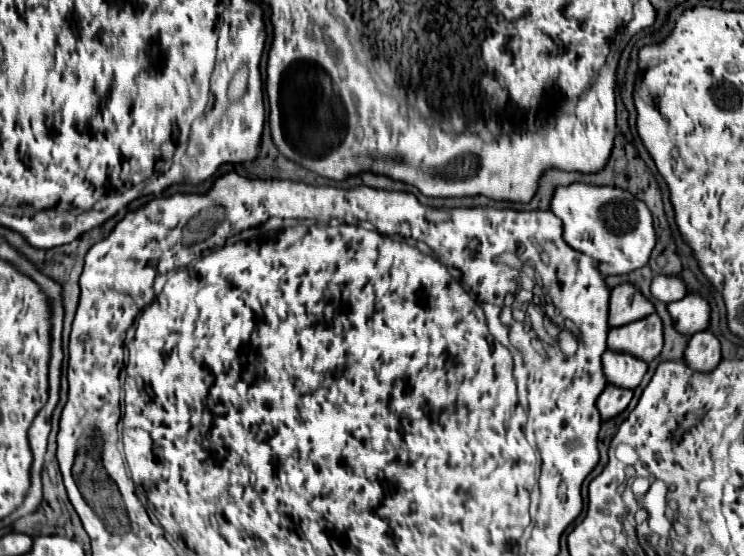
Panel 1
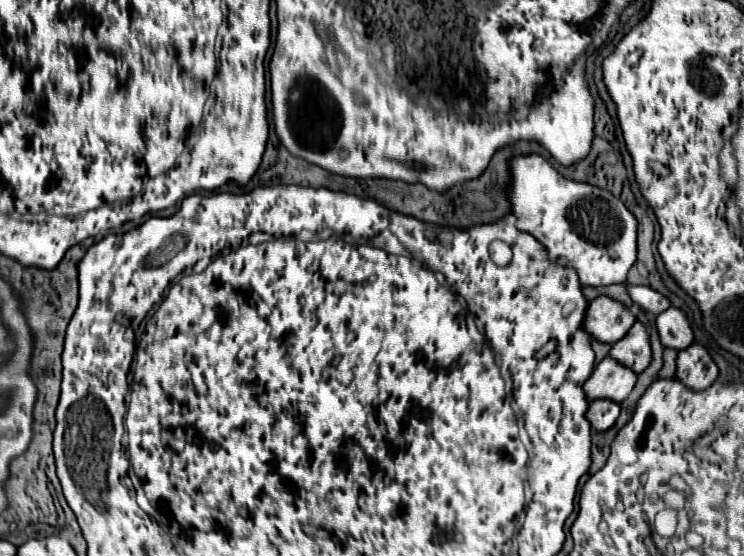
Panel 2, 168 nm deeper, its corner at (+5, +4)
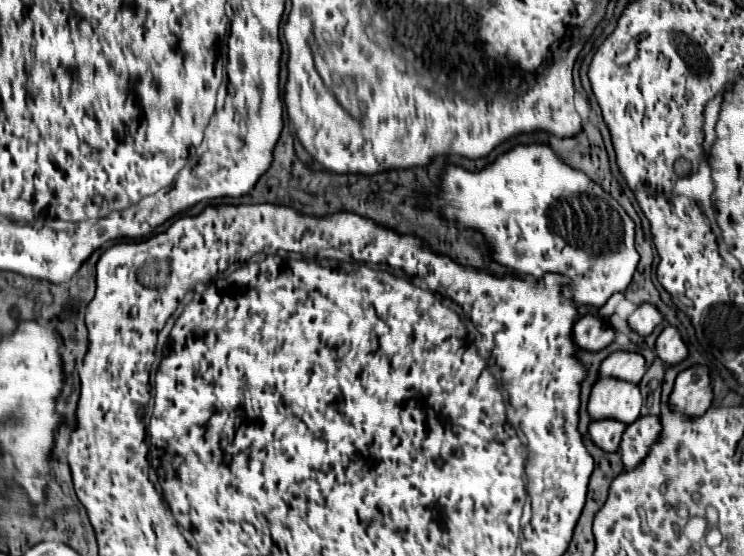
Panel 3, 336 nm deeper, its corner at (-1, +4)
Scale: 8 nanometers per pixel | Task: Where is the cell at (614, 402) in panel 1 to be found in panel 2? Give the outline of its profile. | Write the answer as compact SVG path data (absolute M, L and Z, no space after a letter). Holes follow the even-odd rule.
M594 399L588 409L588 421L596 431L606 431L620 415L620 405L610 399Z

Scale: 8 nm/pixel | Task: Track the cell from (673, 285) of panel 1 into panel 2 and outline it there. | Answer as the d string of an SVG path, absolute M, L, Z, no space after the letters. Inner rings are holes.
M630 285L628 291L630 291L630 297L634 303L638 303L646 311L652 311L654 315L666 311L666 307L670 303L666 295L660 295L656 289L652 289L648 285Z

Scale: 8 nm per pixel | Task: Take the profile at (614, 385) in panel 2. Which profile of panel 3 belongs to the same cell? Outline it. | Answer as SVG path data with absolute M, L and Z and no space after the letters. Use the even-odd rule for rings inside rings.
M602 379L592 387L588 415L592 421L614 419L630 425L640 417L640 407L642 395L638 385L618 379Z

